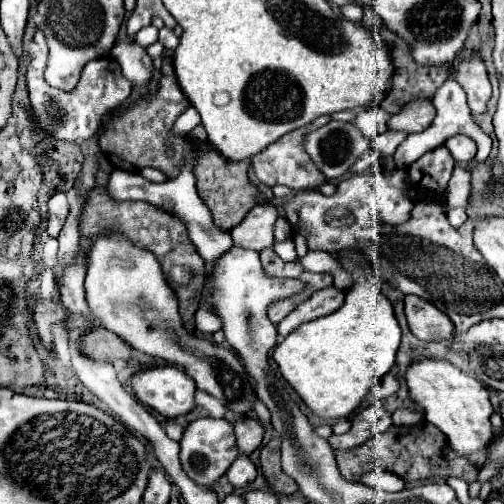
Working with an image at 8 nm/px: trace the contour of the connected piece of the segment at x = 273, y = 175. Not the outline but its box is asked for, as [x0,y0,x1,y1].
[252,116,330,190]

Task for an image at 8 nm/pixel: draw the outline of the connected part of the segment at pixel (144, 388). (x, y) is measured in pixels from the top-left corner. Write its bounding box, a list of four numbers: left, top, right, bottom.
[130,366,194,418]

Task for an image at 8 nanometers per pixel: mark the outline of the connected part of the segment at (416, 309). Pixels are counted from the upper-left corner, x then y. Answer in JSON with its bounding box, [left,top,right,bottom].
[404,294,454,342]

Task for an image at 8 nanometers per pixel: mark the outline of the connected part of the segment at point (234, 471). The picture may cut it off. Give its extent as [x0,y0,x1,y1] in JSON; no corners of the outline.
[226,454,256,488]

